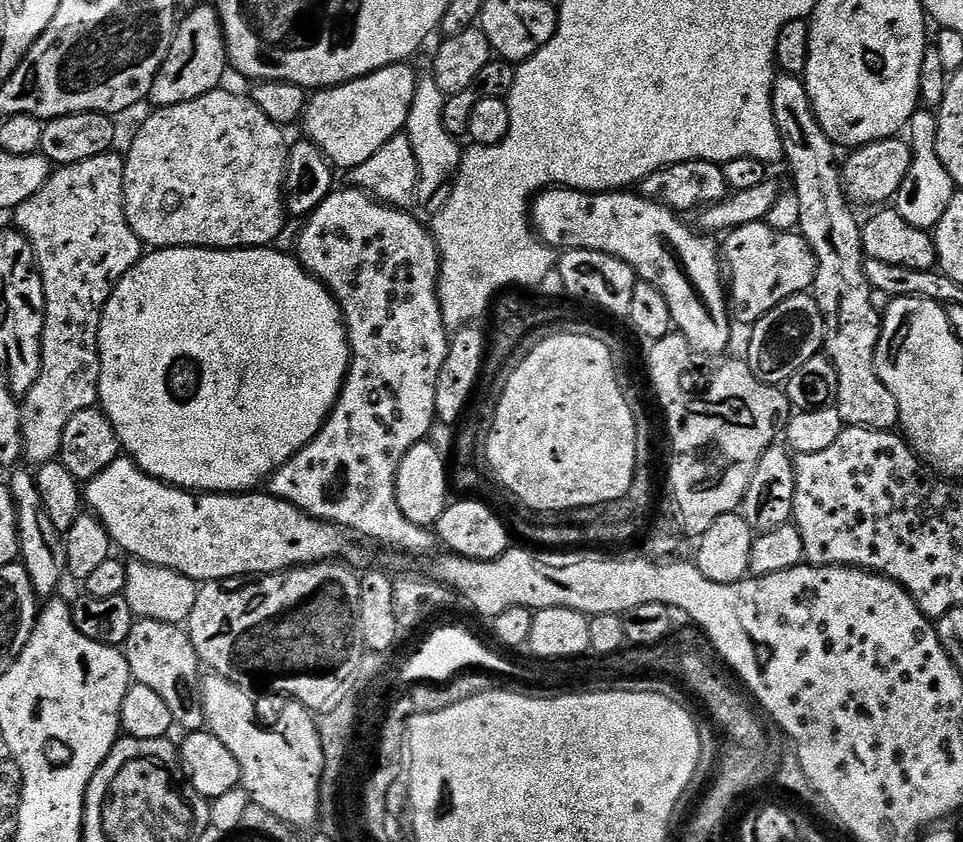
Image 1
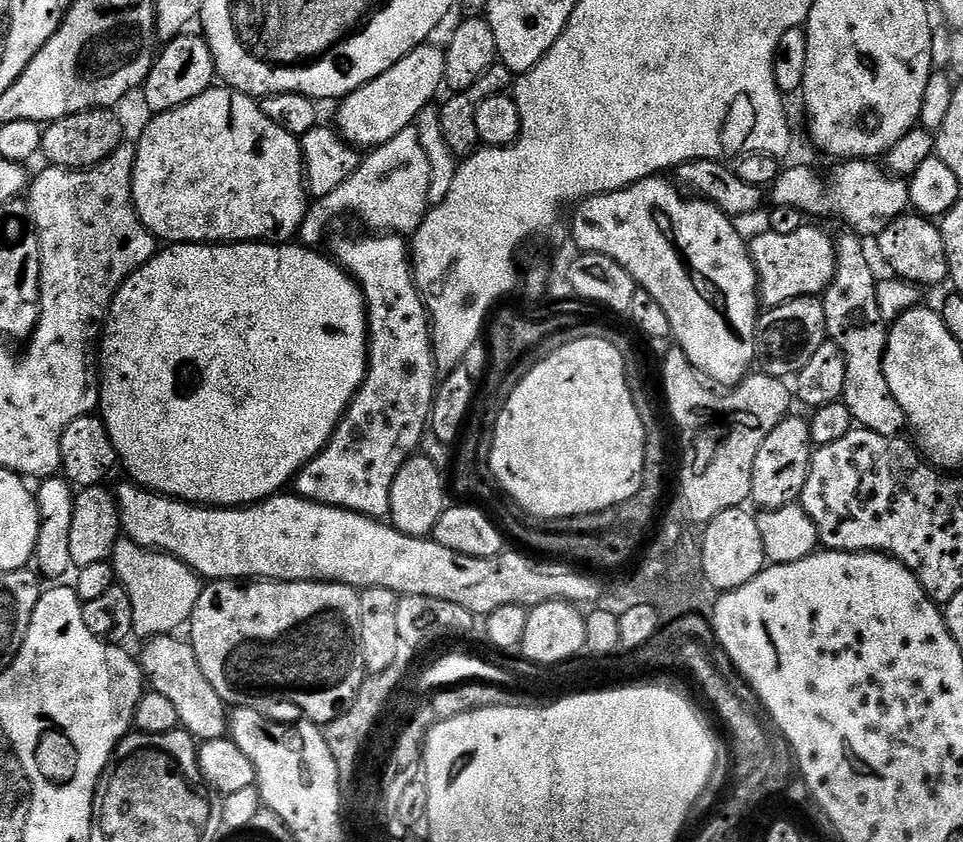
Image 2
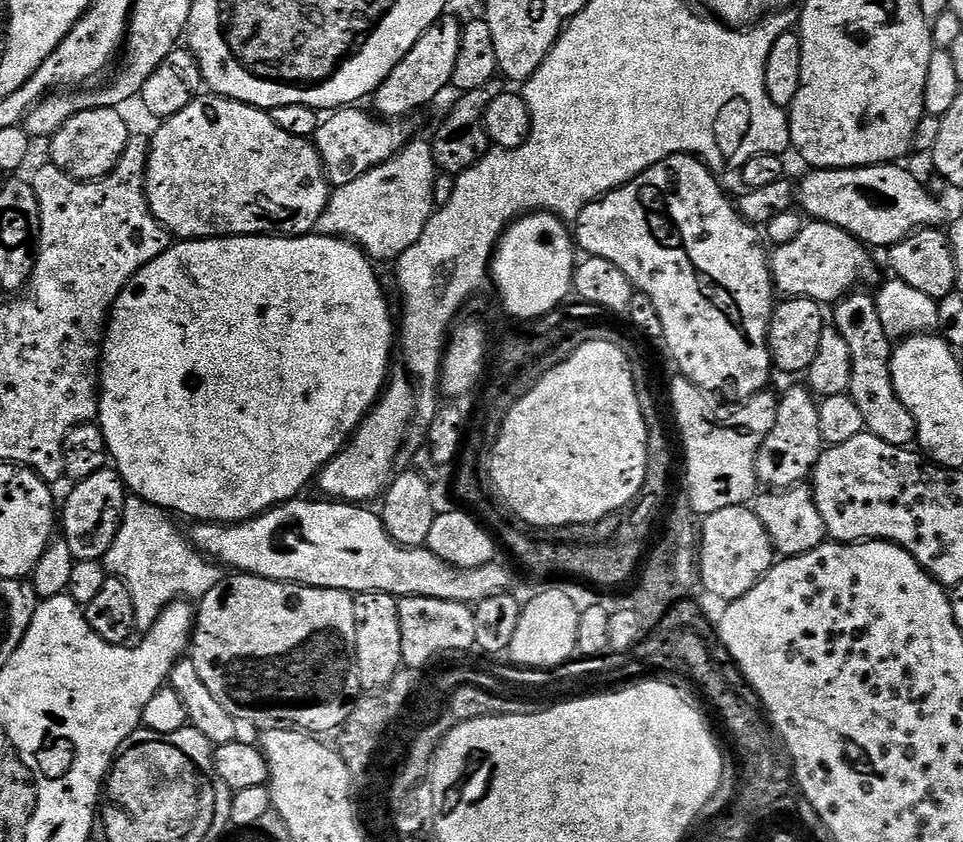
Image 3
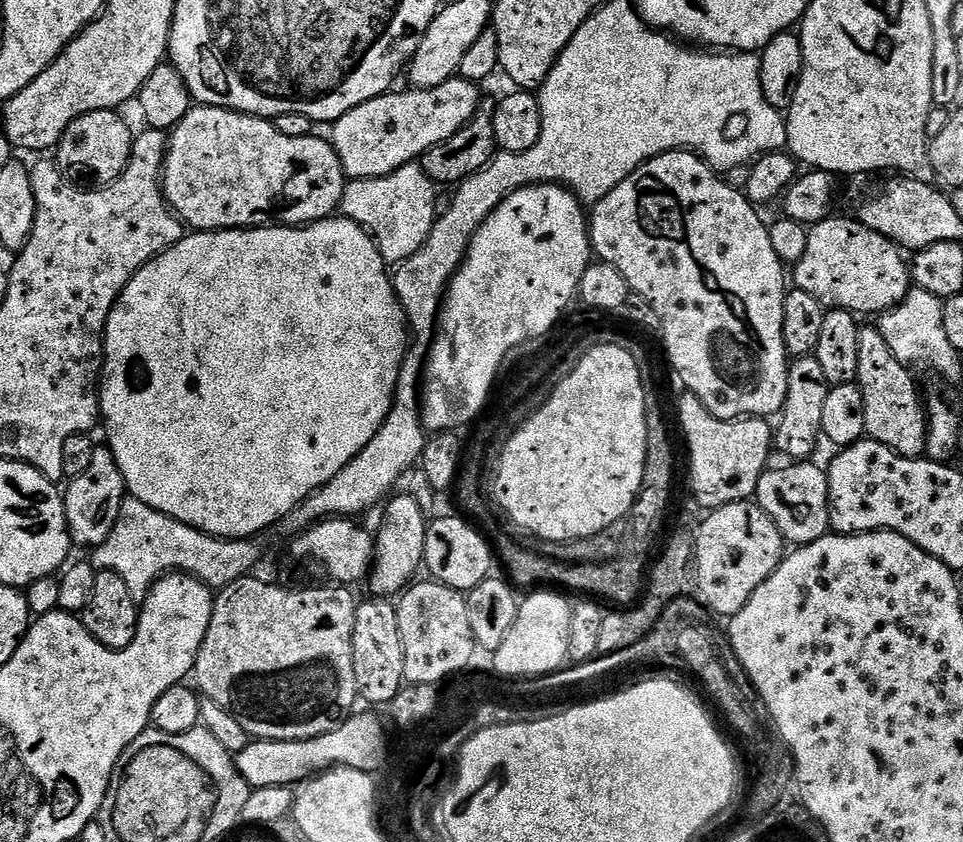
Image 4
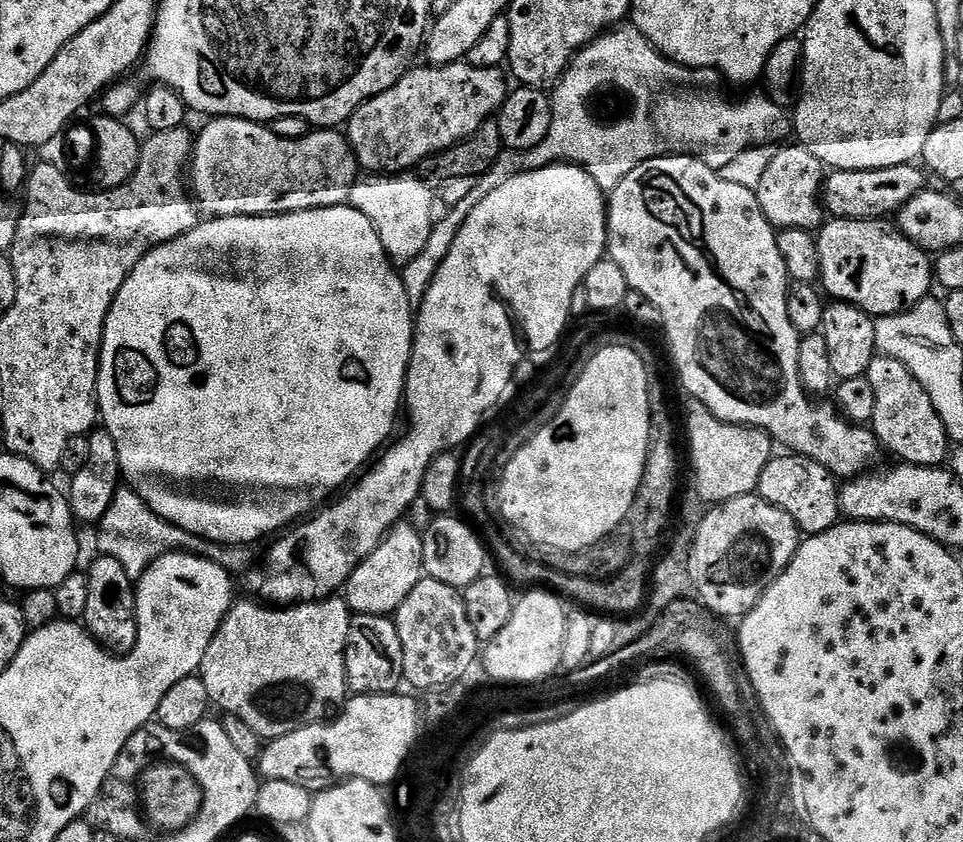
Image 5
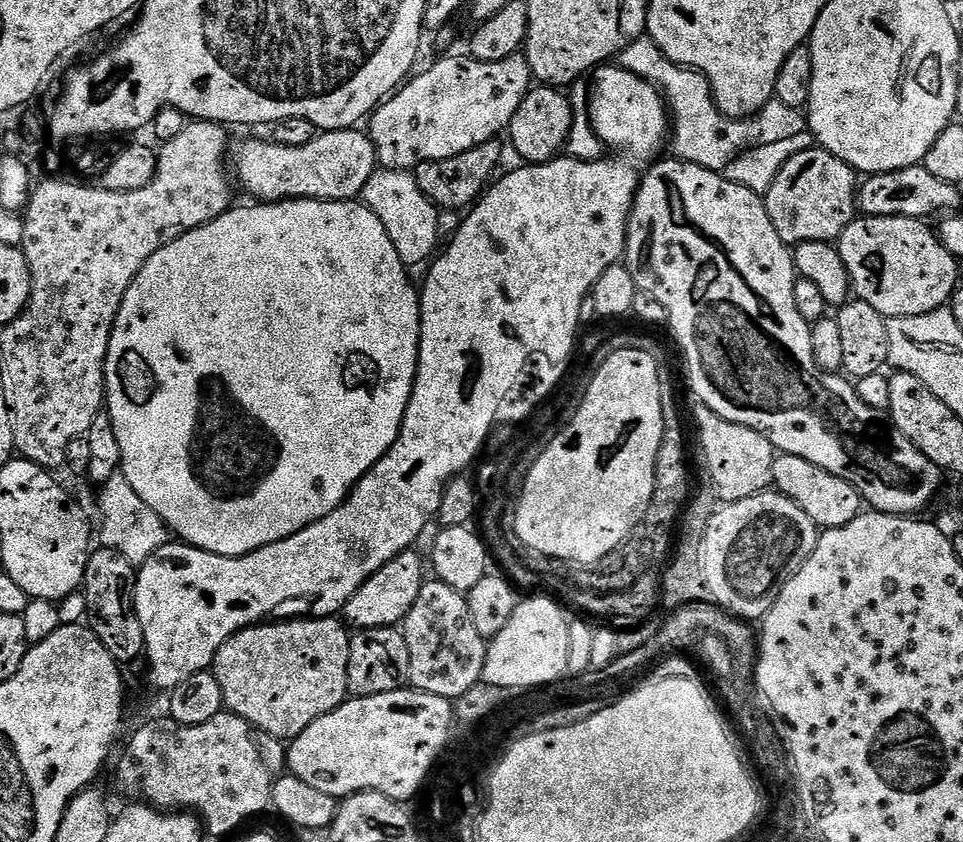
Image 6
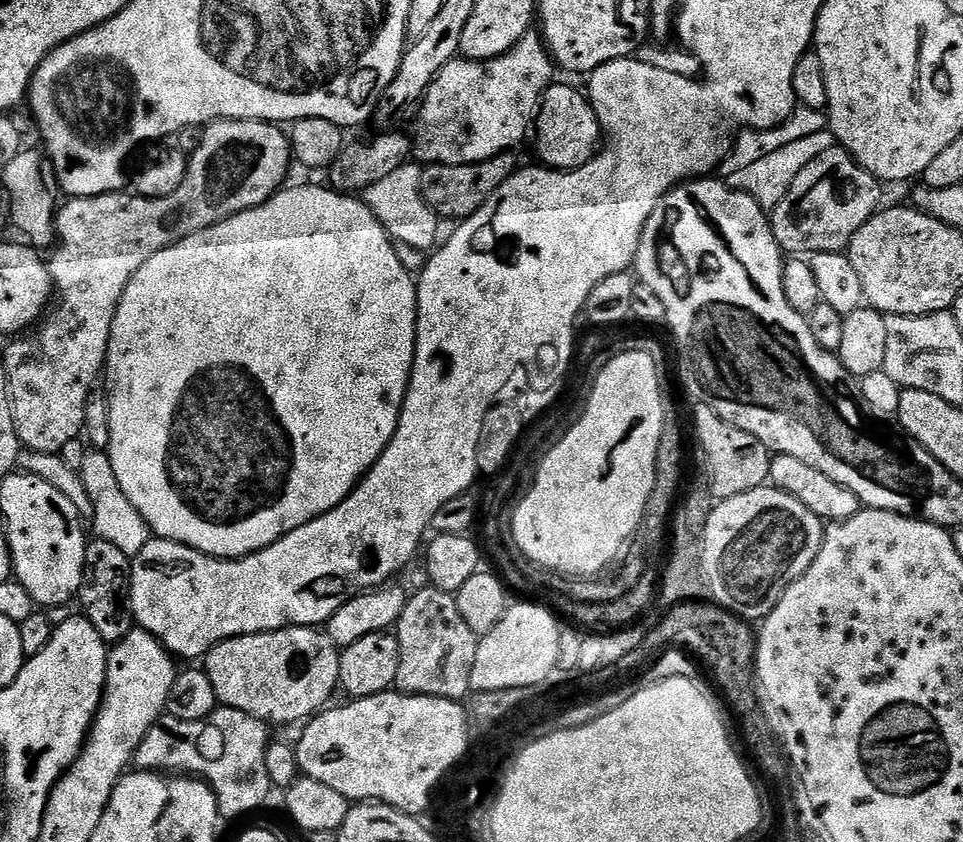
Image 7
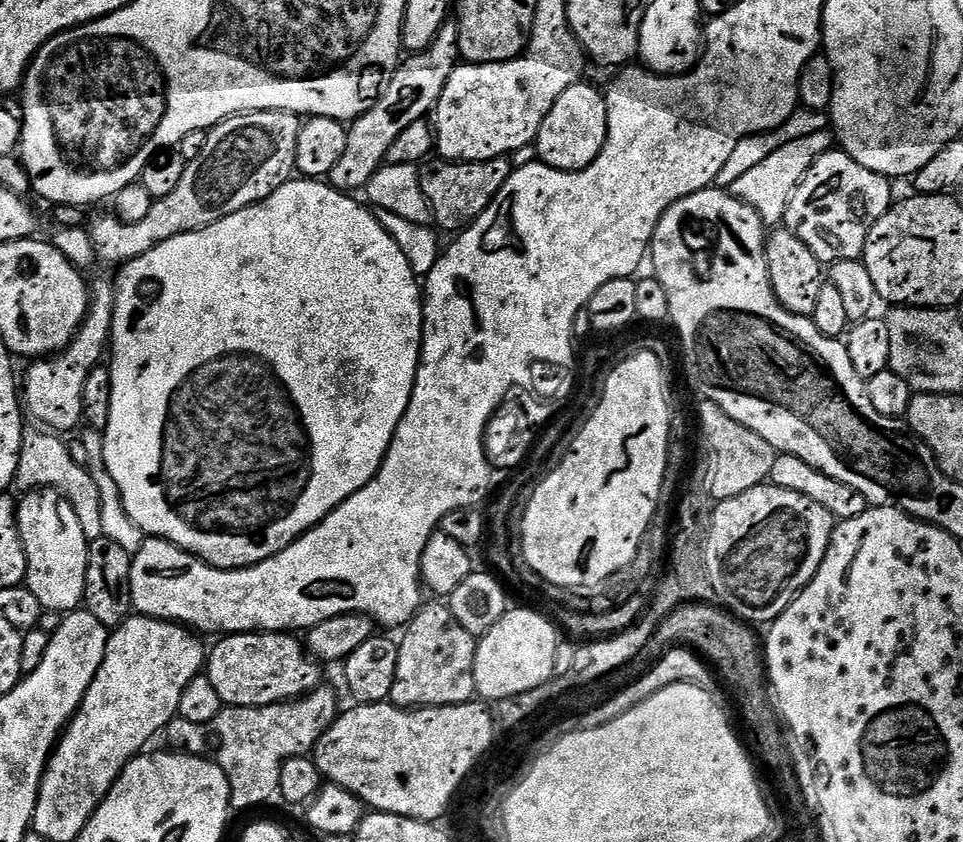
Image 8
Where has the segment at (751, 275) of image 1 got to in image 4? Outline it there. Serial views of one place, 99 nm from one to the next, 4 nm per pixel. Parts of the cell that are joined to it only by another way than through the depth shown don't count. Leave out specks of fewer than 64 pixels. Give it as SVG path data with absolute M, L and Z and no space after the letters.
M833 214L827 220L808 228L806 254L802 254L802 258L794 266L796 272L794 284L795 287L806 290L806 294L818 298L818 302L822 302L825 309L845 308L847 312L853 314L861 314L860 312L879 314L896 304L901 304L913 287L910 264L906 256L904 260L903 255L905 256L905 253L899 244L870 230L865 224L861 224L859 219L847 220L844 216Z

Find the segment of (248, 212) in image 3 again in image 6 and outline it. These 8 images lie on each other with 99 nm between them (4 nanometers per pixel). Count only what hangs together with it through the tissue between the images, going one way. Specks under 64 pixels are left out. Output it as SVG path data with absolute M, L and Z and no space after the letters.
M343 128L340 132L320 132L302 146L286 146L268 140L240 140L231 145L230 168L246 191L260 202L277 200L356 200L378 168L376 151L367 131Z

